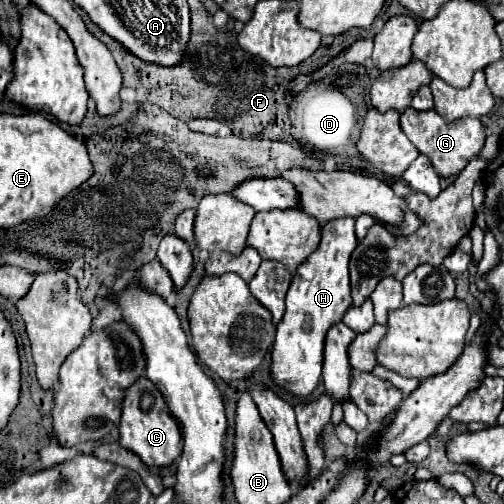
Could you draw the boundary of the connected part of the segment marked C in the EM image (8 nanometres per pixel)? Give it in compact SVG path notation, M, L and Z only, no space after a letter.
M145 376L127 390L127 396L123 400L119 434L121 434L121 438L119 438L121 446L135 452L149 468L169 468L171 464L177 462L177 458L181 456L181 450L183 450L183 446L181 446L183 440L181 440L177 422L169 414L161 392Z

